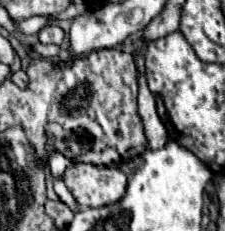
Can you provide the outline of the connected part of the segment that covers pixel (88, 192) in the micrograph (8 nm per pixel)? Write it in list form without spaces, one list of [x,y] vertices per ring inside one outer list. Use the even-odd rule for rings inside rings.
[[[75,161],[63,171],[63,181],[81,207],[103,207],[123,197],[127,175],[119,167],[95,167]]]

